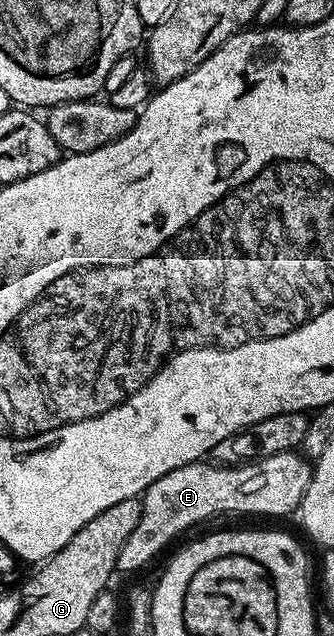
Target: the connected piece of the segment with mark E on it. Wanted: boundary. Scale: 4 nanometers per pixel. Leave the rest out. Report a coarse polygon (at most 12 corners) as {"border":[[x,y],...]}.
{"border":[[294,451],[164,473],[141,496],[117,570],[140,570],[220,514],[290,515],[311,460]]}

